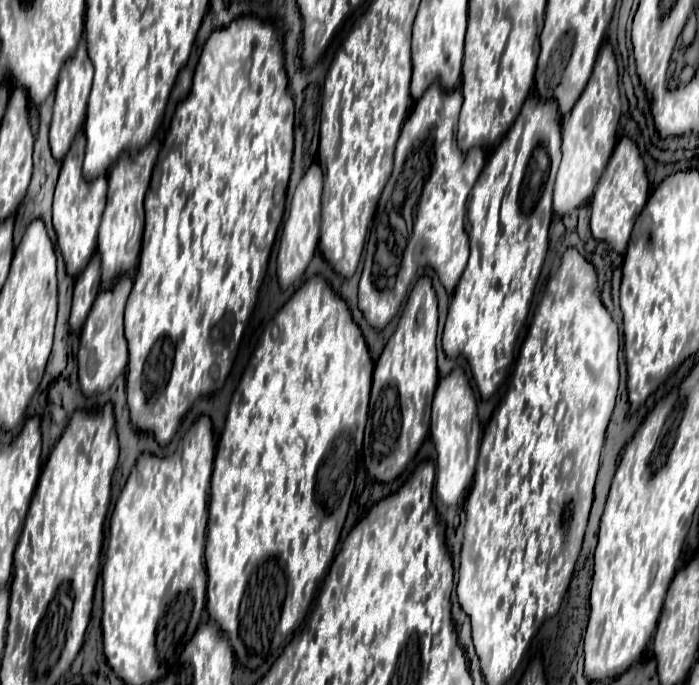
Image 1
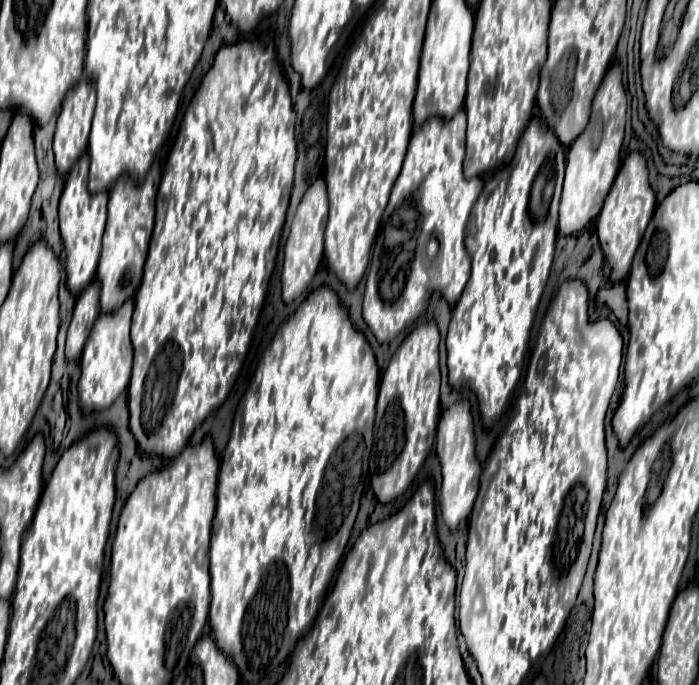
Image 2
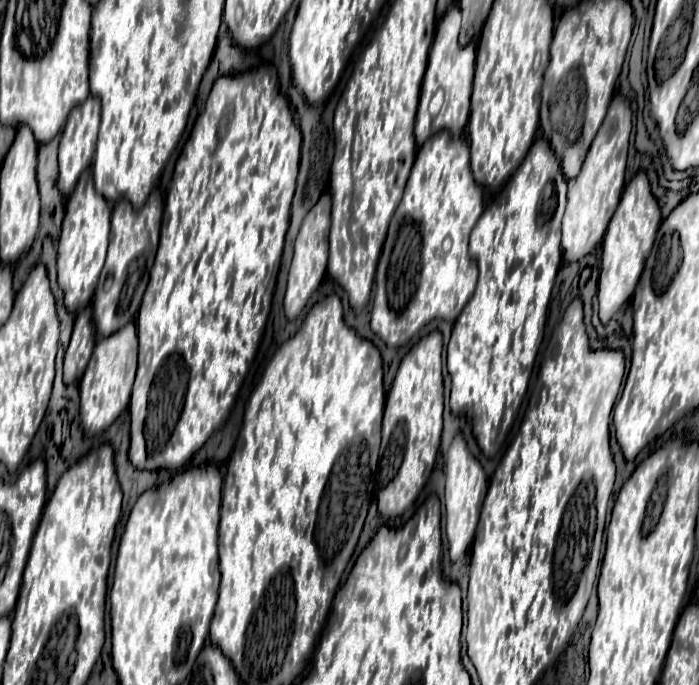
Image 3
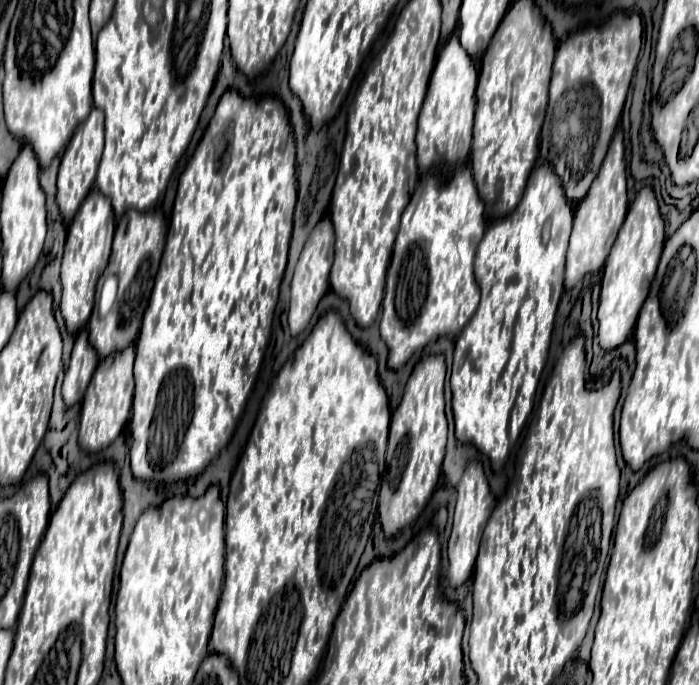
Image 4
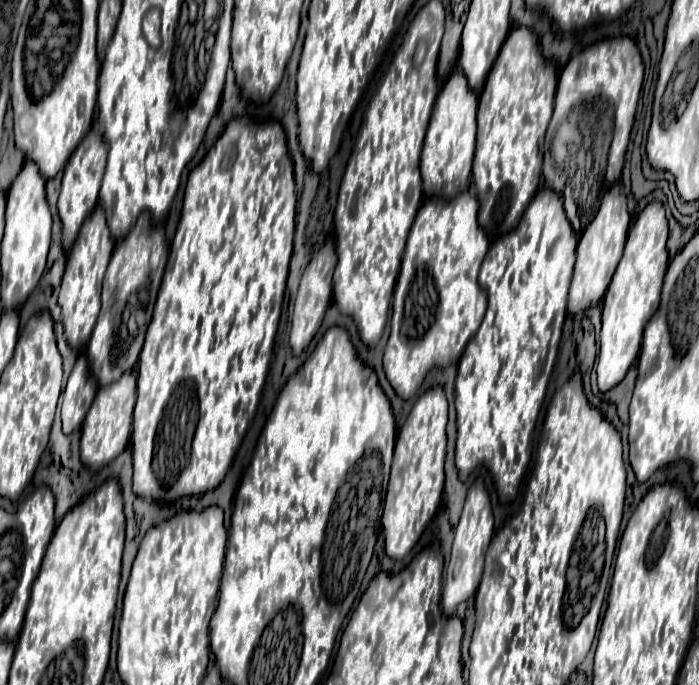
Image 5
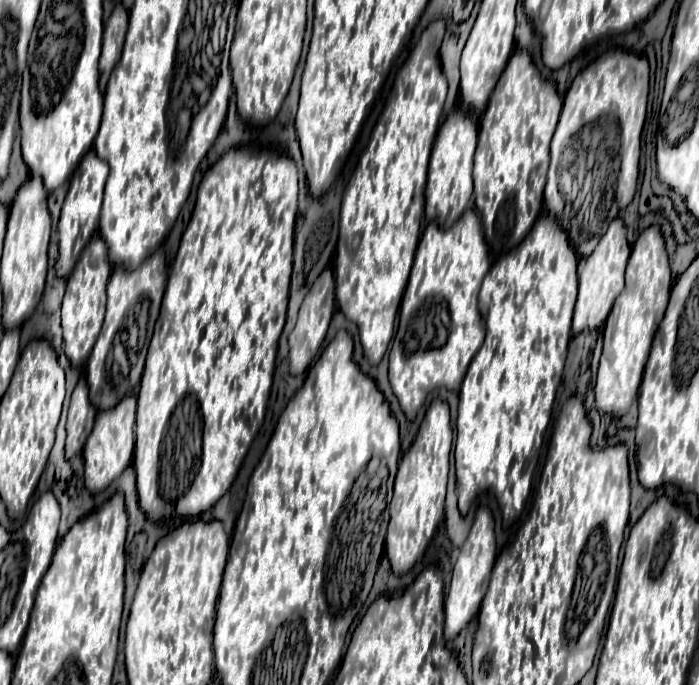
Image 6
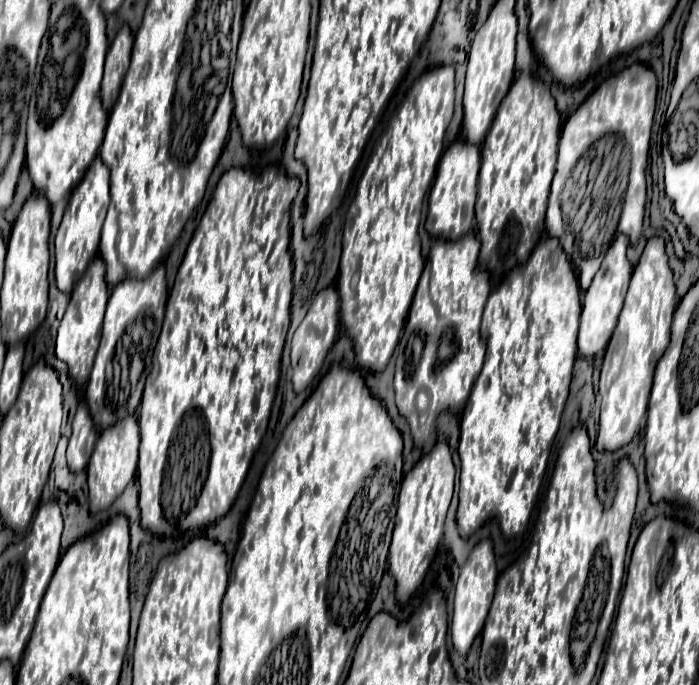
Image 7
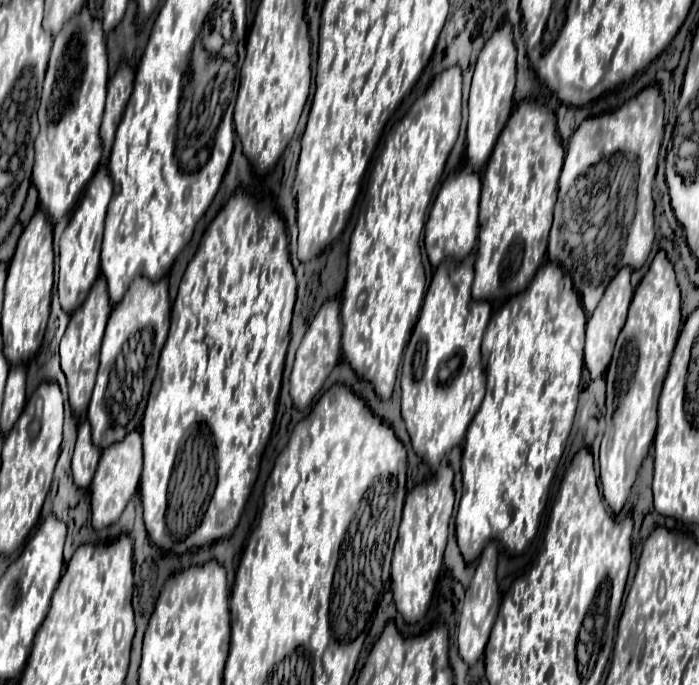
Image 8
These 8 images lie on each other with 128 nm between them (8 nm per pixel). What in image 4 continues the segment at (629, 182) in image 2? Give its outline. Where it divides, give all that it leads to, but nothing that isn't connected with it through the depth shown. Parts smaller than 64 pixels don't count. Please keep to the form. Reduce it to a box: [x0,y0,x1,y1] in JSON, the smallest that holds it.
[598,188,666,352]

